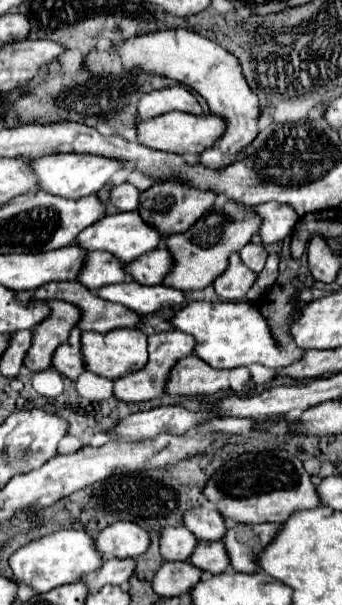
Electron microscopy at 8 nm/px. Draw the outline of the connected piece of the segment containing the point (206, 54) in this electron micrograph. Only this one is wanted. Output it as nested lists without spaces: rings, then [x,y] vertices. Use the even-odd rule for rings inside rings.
[[[166,30],[166,32],[152,32],[146,36],[130,38],[116,50],[94,50],[88,54],[86,64],[90,68],[122,68],[122,64],[142,64],[142,68],[150,68],[152,72],[162,72],[162,76],[170,76],[184,86],[196,90],[208,104],[214,116],[222,116],[226,122],[226,130],[220,140],[200,154],[202,164],[210,164],[210,168],[220,168],[222,164],[232,164],[234,156],[244,144],[250,144],[258,134],[258,98],[250,92],[246,84],[238,60],[220,48],[216,42],[190,32],[190,30]]]

